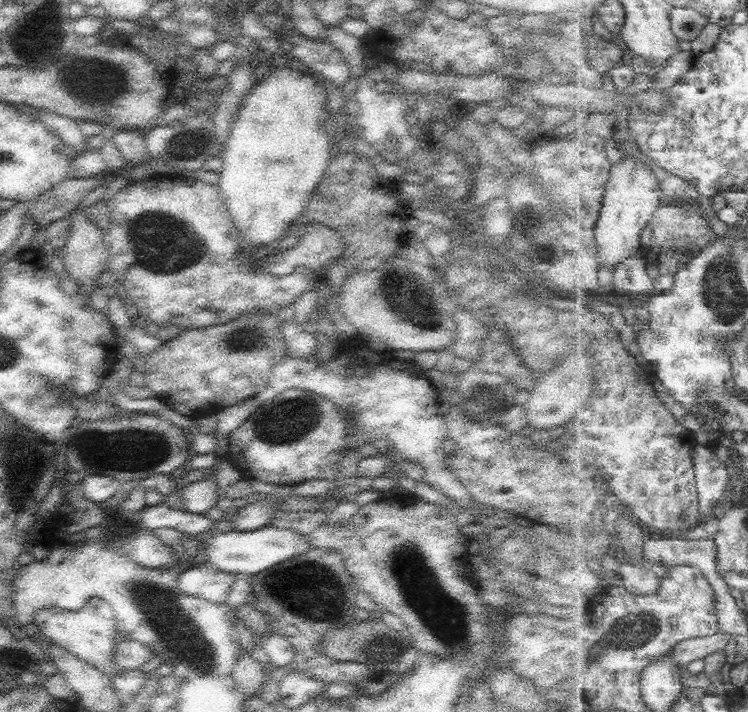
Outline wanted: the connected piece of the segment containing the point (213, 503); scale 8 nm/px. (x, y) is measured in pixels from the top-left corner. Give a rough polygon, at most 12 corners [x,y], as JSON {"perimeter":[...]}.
{"perimeter":[[216,477],[186,485],[179,495],[186,511],[218,507]]}

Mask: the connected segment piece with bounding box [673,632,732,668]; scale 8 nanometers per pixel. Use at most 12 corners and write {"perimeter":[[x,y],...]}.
{"perimeter":[[732,636],[689,638],[673,648],[681,668],[726,648]]}

